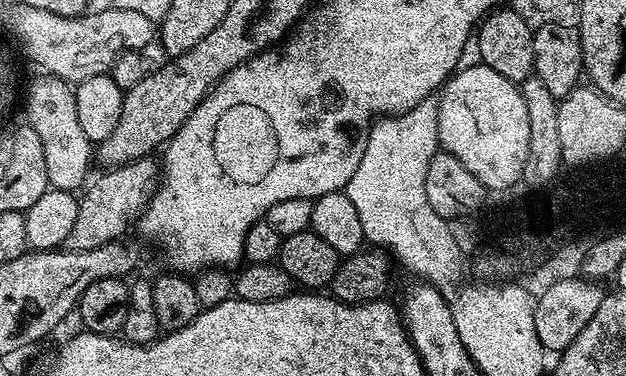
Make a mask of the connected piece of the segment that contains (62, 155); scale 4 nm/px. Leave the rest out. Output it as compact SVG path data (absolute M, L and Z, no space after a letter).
M35 74L31 81L25 84L25 95L21 100L21 108L27 111L26 123L37 130L37 138L45 146L45 170L47 171L47 182L50 187L60 188L66 192L78 193L88 183L87 171L93 164L93 141L85 138L85 130L81 130L81 122L77 122L77 102L75 101L75 90L66 80L59 80L56 76L46 74Z

